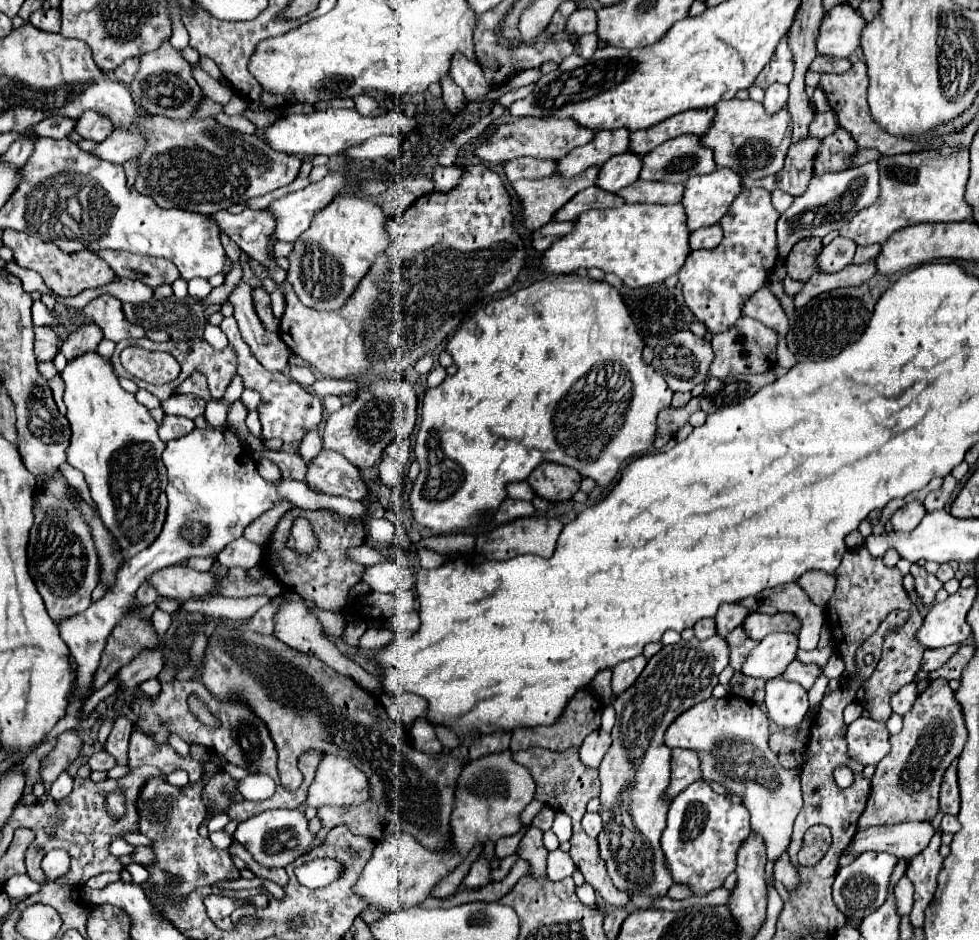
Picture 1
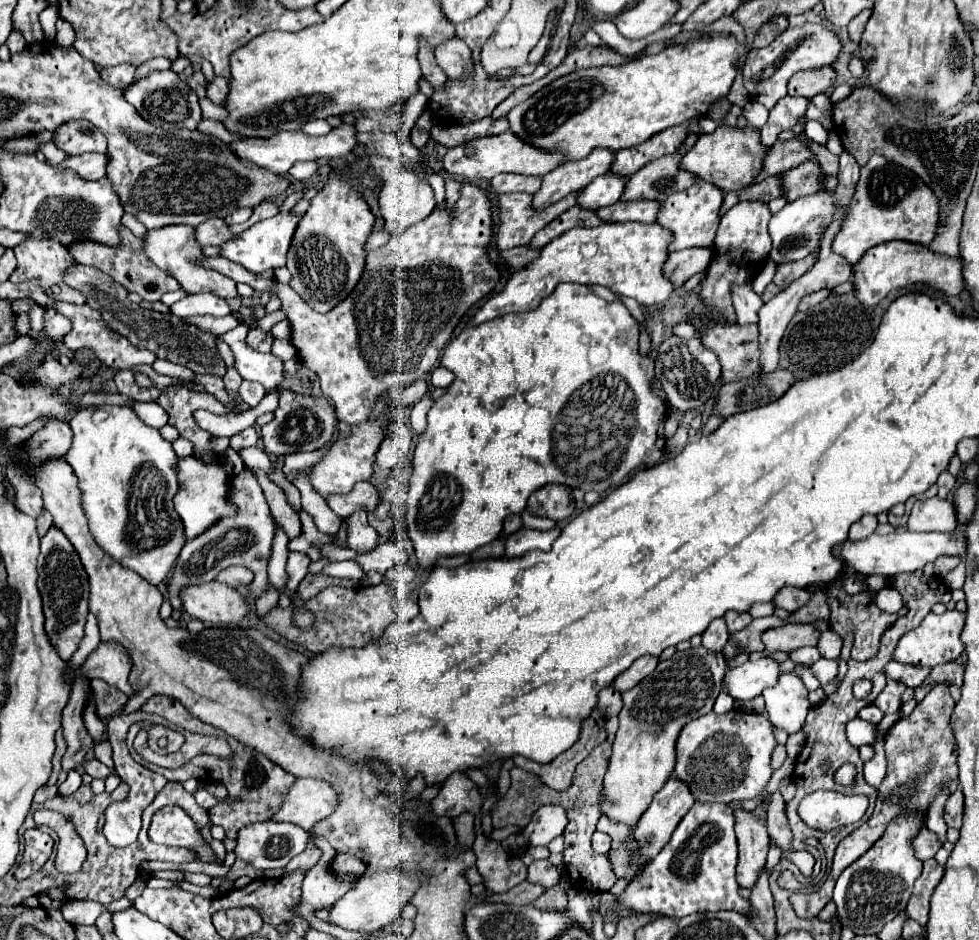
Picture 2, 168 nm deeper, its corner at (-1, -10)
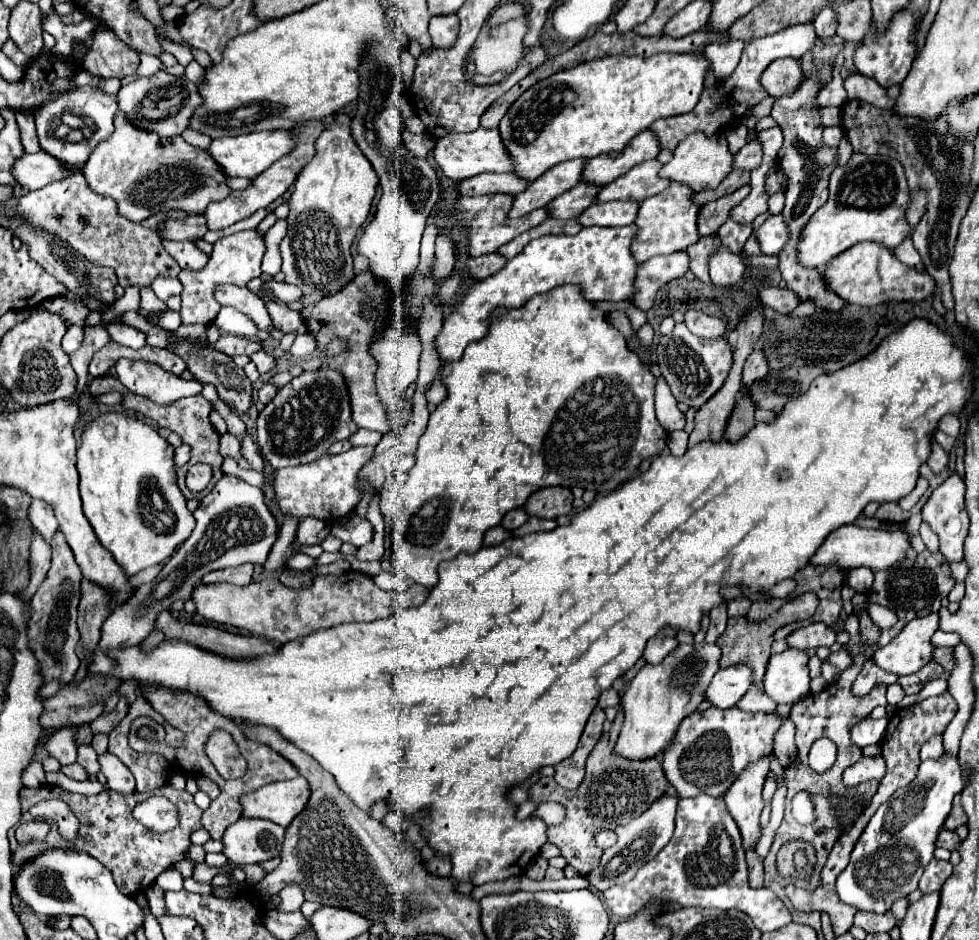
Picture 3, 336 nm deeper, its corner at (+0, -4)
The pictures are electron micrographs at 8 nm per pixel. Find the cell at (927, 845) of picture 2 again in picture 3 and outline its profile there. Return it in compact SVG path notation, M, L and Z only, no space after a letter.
M941 829L939 835L937 835L937 841L935 841L935 847L945 847L945 849L955 849L959 845L959 837L955 831L947 831L947 829Z

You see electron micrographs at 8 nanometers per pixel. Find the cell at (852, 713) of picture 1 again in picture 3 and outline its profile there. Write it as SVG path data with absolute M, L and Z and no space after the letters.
M863 717L859 719L859 723L855 723L851 727L851 741L859 747L867 747L867 745L879 745L885 737L885 729L887 729L889 719L871 719L871 717Z

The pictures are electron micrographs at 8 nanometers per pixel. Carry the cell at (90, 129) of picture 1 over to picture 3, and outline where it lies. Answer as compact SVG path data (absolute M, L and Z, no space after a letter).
M77 87L69 91L69 95L61 95L55 103L47 103L35 113L37 135L43 151L55 155L67 165L83 165L89 159L91 151L69 151L69 143L87 141L93 147L93 143L103 141L111 135L117 113L117 95L95 93L95 91L97 89L93 87Z

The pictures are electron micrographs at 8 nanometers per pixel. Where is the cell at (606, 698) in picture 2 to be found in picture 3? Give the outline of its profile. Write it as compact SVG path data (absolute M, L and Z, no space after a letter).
M607 689L599 697L599 707L603 707L603 709L607 709L607 707L619 707L619 703L621 703L619 701L619 693L615 689Z

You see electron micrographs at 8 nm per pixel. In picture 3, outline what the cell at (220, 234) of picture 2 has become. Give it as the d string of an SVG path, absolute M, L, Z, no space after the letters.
M189 215L183 219L167 219L163 239L173 239L173 241L197 241L203 239L207 233L207 221L203 215Z

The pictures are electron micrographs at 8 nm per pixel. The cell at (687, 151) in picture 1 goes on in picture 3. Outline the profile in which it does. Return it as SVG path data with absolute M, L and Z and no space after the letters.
M651 159L647 163L639 163L639 167L627 171L627 175L621 175L619 179L607 183L603 189L599 189L597 201L605 203L605 201L643 201L651 195L657 195L659 191L667 189L671 185L669 179L661 179L659 177L659 169L661 169L661 161Z

